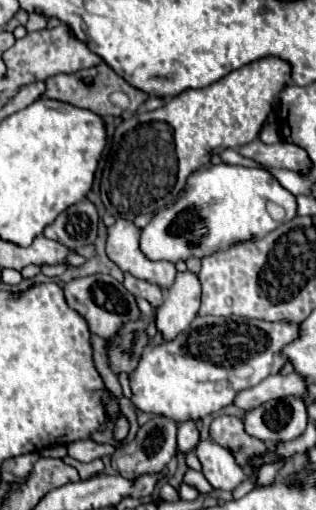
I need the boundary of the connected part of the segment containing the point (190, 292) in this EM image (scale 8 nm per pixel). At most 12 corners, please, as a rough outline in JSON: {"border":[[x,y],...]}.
{"border":[[197,275],[177,279],[157,309],[163,341],[177,337],[199,311]]}

